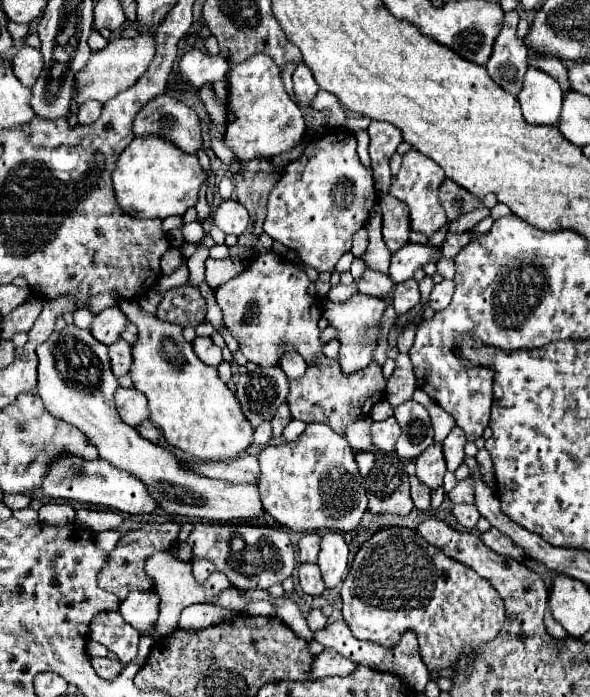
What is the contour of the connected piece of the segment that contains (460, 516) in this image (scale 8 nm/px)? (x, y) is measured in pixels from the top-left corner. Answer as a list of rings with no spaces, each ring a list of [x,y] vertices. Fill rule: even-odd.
[[[458,504],[454,506],[454,516],[456,520],[464,526],[464,528],[474,528],[478,518],[480,518],[480,512],[476,510],[476,504]]]

